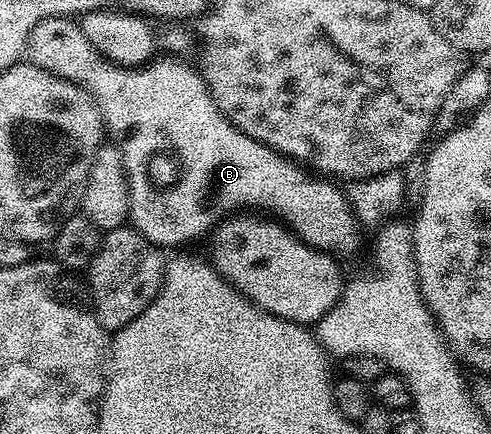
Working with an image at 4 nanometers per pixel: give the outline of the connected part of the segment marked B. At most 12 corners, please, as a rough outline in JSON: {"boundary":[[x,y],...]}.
{"boundary":[[70,17],[30,61],[91,93],[129,222],[187,248],[248,208],[332,256],[361,223],[332,181],[245,136],[194,65],[134,68]]}

